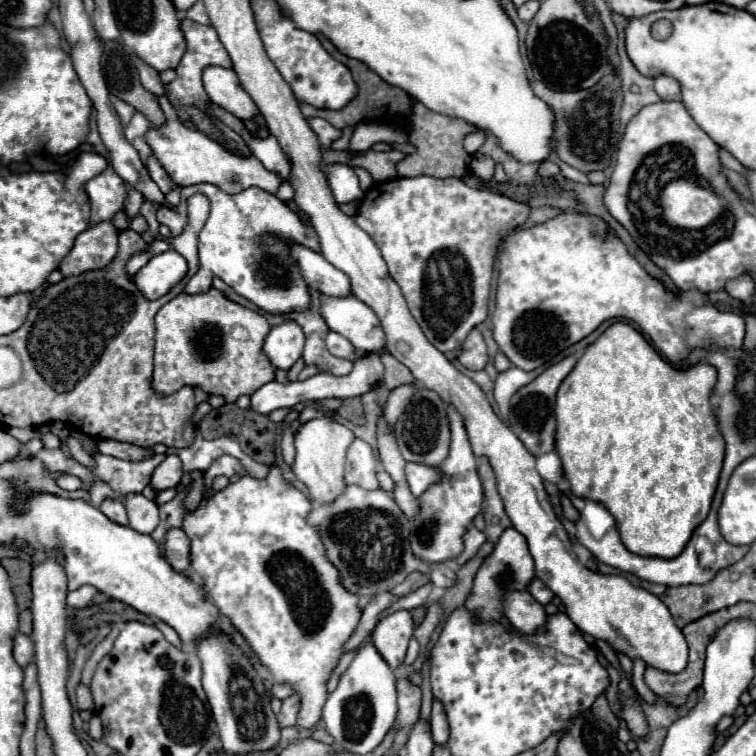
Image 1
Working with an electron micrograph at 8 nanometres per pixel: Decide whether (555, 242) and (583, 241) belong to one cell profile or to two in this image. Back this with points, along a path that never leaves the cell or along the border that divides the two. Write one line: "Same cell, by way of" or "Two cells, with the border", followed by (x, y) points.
Same cell, by way of (569, 255)

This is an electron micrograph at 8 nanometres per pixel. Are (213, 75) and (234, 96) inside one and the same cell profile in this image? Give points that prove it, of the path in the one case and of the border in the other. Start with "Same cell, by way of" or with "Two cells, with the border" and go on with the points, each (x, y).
Same cell, by way of (224, 85)

